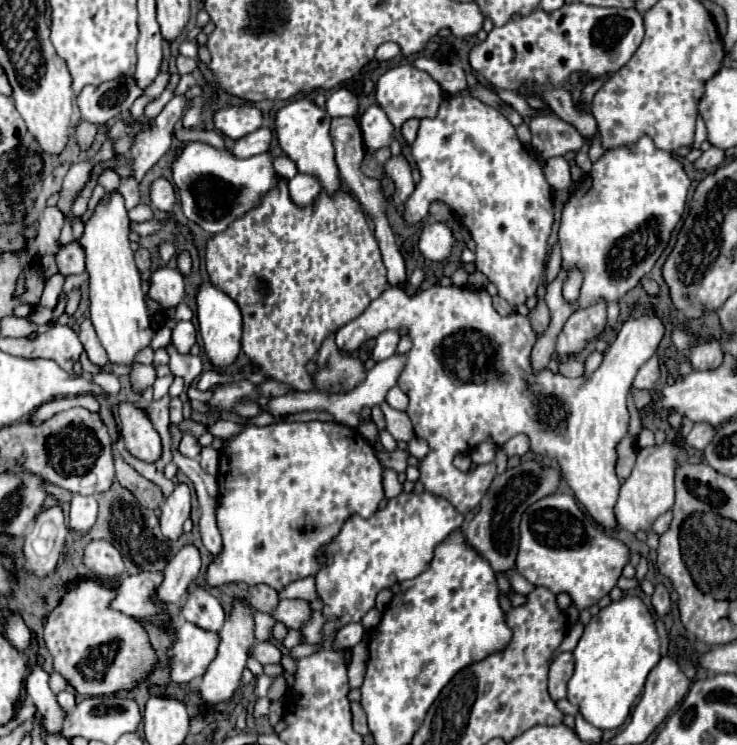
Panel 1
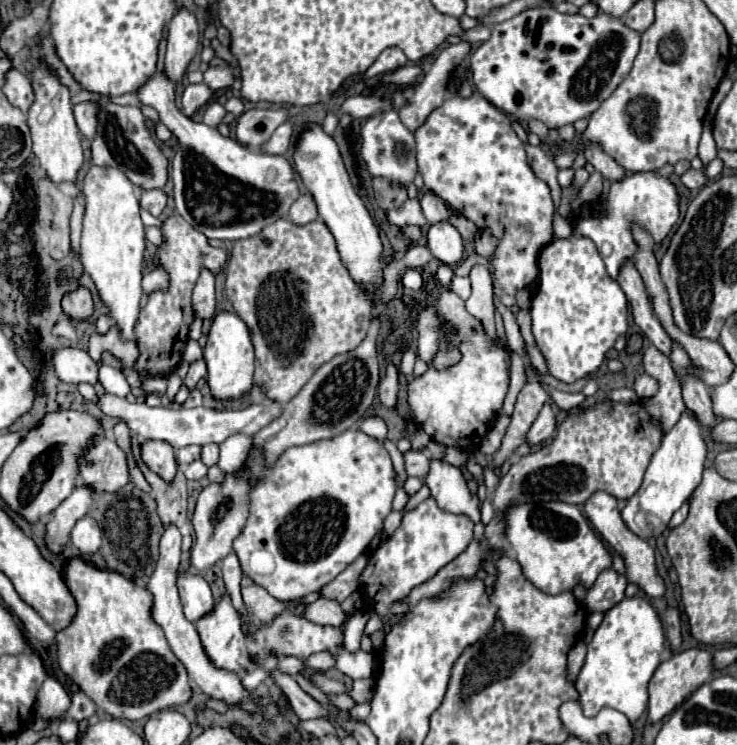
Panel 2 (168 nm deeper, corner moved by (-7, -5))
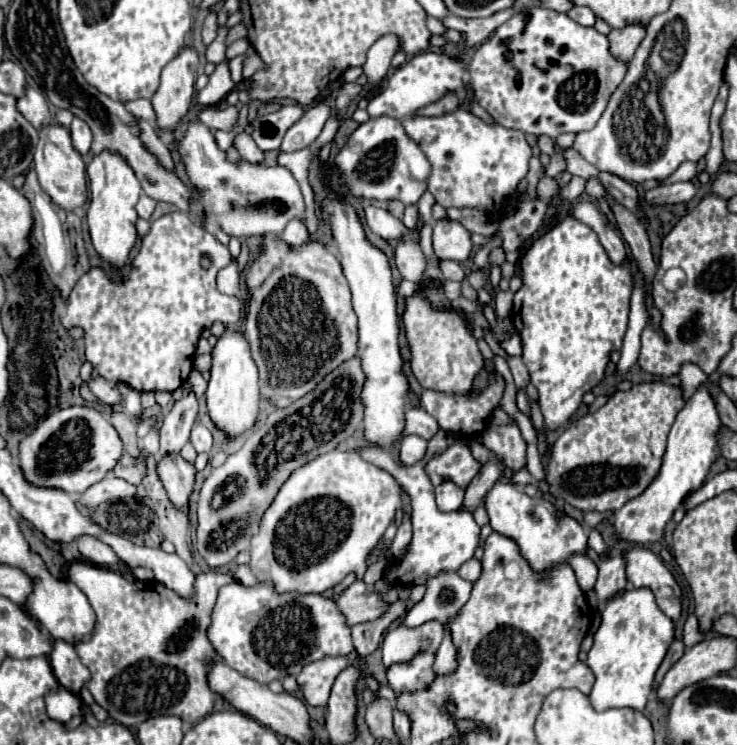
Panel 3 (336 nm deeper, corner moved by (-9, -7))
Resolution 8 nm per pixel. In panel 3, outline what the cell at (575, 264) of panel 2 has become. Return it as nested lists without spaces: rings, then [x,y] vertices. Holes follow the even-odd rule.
[[[567,216],[559,224],[547,228],[527,248],[521,258],[521,278],[523,286],[515,294],[511,320],[523,338],[523,362],[531,374],[531,382],[539,390],[545,428],[557,430],[577,412],[583,394],[603,380],[611,352],[621,350],[633,288],[631,264],[615,266],[603,250],[597,234],[587,224]]]

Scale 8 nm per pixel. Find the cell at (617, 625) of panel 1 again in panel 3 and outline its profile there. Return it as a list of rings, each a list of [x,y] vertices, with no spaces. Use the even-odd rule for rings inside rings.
[[[627,590],[609,600],[587,658],[587,666],[595,674],[591,706],[597,712],[607,708],[627,708],[627,694],[651,694],[655,672],[663,662],[673,636],[673,622],[659,610],[651,590]]]

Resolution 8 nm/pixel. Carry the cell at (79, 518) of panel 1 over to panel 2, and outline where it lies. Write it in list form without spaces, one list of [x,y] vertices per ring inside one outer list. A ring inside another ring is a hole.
[[[85,516],[77,520],[77,524],[71,530],[71,542],[81,554],[95,554],[101,548],[101,528],[99,524]]]

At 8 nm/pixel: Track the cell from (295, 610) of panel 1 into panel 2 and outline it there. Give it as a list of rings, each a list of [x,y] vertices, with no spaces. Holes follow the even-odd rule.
[[[319,598],[317,602],[309,604],[303,614],[305,614],[305,618],[309,618],[315,624],[329,624],[329,626],[341,626],[349,618],[349,614],[343,612],[341,604],[337,600],[329,600],[329,598]]]

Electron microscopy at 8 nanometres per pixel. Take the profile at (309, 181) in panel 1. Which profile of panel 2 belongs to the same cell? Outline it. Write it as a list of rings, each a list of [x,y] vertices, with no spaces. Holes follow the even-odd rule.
[[[309,194],[307,196],[299,196],[293,202],[287,220],[293,222],[293,224],[297,224],[297,226],[303,226],[303,224],[309,224],[309,222],[317,220],[317,206],[315,206],[313,198]]]

